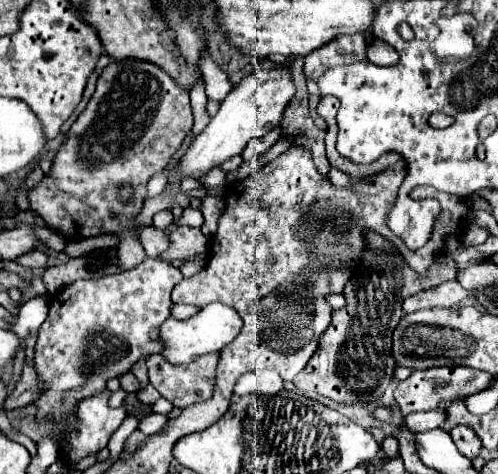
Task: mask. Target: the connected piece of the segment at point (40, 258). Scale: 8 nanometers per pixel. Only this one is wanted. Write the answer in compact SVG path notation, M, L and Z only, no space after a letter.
M31 250L31 252L15 258L15 262L21 266L27 266L27 268L45 268L47 266L47 254L39 252L39 250Z

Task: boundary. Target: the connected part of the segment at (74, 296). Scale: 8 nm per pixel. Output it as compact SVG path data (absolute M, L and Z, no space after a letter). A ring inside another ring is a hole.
M145 258L137 268L129 272L119 272L113 276L103 276L97 280L81 280L59 290L57 296L49 298L49 316L39 328L39 338L35 344L35 372L43 384L41 394L35 398L37 418L53 420L61 426L73 414L75 404L95 396L105 390L107 380L121 378L131 370L131 366L143 354L159 354L163 350L161 340L153 342L149 332L161 328L161 324L171 314L171 290L183 280L179 268L159 258Z

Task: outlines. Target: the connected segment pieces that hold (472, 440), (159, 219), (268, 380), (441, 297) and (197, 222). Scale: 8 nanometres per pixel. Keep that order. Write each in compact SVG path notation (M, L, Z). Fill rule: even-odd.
M455 426L451 430L451 438L455 442L455 446L461 450L461 454L465 454L467 458L475 458L481 450L481 440L477 438L477 434L473 434L473 430L469 426Z
M163 210L163 212L157 212L153 216L153 226L157 230L167 230L173 224L173 220L175 220L175 216L171 214L171 210Z
M255 370L241 376L235 384L235 396L245 394L267 394L275 396L283 390L283 380L275 370Z
M447 280L443 284L439 284L437 288L429 288L423 292L417 292L415 296L405 298L403 302L403 312L411 312L411 310L421 310L421 308L453 308L459 302L463 302L465 298L475 298L473 292L465 290L457 280Z
M191 206L183 210L183 216L177 220L177 226L201 226L203 224L203 214Z

